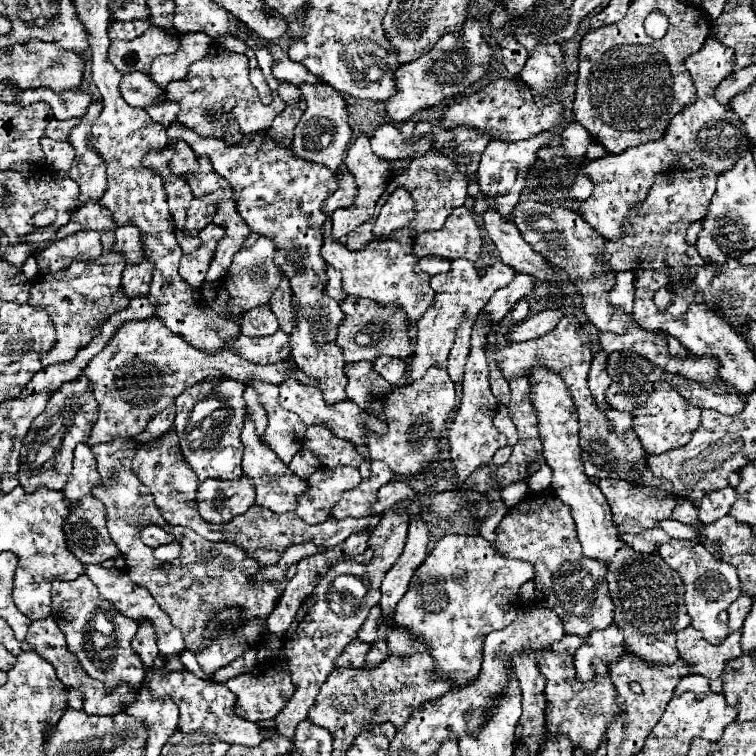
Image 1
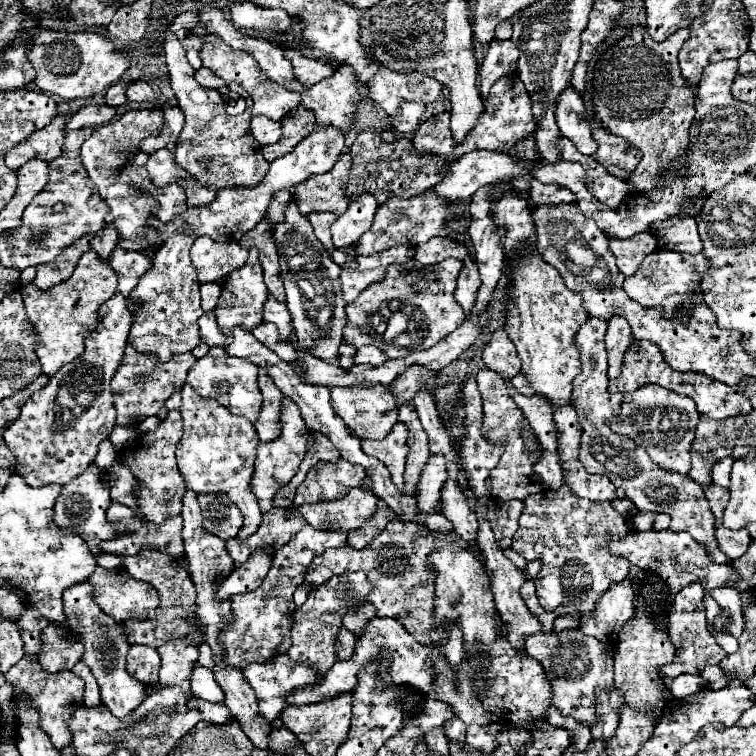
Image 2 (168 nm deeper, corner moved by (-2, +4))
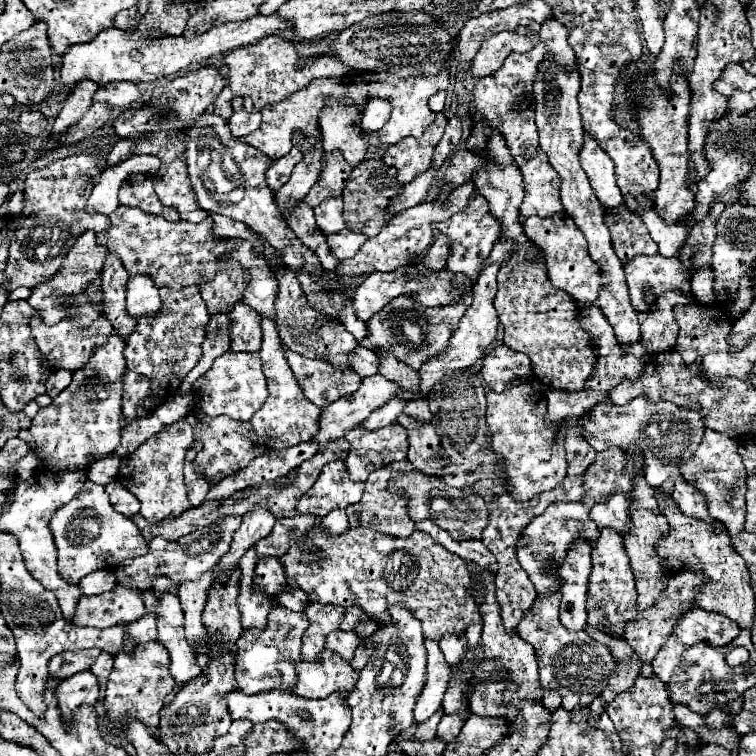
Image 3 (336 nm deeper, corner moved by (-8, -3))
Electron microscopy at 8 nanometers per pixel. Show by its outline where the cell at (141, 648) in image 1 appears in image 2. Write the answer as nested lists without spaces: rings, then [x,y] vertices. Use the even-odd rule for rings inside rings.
[[[130,646],[126,670],[140,680],[142,684],[156,684],[158,682],[158,668],[160,656],[156,648],[150,646]]]

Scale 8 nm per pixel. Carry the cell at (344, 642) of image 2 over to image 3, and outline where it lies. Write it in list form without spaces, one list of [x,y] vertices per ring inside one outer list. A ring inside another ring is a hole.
[[[332,631],[326,639],[326,649],[338,653],[340,657],[344,657],[346,661],[350,661],[354,657],[354,651],[356,647],[360,645],[358,637],[354,631]]]

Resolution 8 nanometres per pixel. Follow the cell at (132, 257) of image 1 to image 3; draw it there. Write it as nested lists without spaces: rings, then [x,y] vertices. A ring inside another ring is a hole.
[[[130,275],[126,289],[126,307],[128,313],[136,319],[140,315],[156,315],[160,309],[160,295],[148,275]]]

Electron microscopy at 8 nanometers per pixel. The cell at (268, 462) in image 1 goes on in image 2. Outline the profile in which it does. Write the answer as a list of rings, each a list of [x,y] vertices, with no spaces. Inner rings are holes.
[[[210,348],[212,352],[208,352],[204,358],[200,358],[188,372],[188,384],[192,384],[192,388],[204,396],[204,398],[216,398],[222,406],[228,406],[228,410],[232,414],[238,416],[246,416],[248,420],[252,420],[252,424],[258,420],[258,412],[260,412],[260,404],[262,404],[262,394],[258,390],[256,378],[258,378],[258,366],[254,366],[250,360],[244,358],[234,358],[228,356],[224,352],[224,348],[216,348],[218,354],[214,354],[214,348]]]

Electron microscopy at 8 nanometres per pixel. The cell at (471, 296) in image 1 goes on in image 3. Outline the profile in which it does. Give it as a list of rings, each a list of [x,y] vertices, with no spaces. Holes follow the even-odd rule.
[[[390,399],[386,405],[382,405],[380,409],[372,411],[372,415],[364,423],[360,423],[360,427],[368,429],[368,431],[374,431],[374,429],[380,429],[380,427],[386,427],[386,425],[394,423],[396,417],[406,407],[406,403],[408,401],[402,401],[402,399]]]

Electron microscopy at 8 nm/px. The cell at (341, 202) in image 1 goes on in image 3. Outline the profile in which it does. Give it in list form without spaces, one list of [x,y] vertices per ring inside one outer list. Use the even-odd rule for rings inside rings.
[[[340,151],[334,153],[324,153],[322,157],[322,173],[314,187],[308,191],[308,195],[302,199],[306,205],[316,207],[320,201],[330,199],[330,197],[340,197],[346,181],[352,173],[352,167],[344,161]]]

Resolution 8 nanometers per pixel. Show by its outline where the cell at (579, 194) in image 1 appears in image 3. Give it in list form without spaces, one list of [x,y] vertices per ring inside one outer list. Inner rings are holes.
[[[529,30],[527,35],[532,37],[535,43],[532,51],[508,55],[504,65],[496,73],[476,81],[474,99],[470,103],[470,115],[480,115],[480,123],[472,127],[472,133],[466,139],[466,147],[474,153],[484,153],[488,143],[488,131],[500,131],[502,137],[506,139],[506,147],[510,149],[524,177],[524,201],[520,205],[520,215],[552,217],[556,213],[562,213],[561,179],[551,165],[546,165],[548,157],[544,155],[538,143],[538,131],[534,123],[534,89],[532,89],[534,77],[538,73],[538,65],[544,59],[545,47],[538,39],[537,33]]]

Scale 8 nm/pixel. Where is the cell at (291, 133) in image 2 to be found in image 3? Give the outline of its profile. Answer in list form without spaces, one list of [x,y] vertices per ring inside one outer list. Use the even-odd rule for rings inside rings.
[[[292,149],[288,155],[272,161],[272,165],[266,171],[266,179],[268,179],[268,187],[276,193],[284,183],[288,183],[290,173],[294,169],[294,165],[302,159],[302,151],[300,149]]]

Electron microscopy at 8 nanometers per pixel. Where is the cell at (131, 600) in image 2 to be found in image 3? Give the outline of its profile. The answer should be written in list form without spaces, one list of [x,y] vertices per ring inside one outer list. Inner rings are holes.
[[[116,585],[116,589],[102,595],[94,595],[94,597],[84,595],[80,597],[72,623],[80,627],[104,629],[104,627],[136,621],[146,613],[142,595],[144,591],[132,591],[122,585]]]

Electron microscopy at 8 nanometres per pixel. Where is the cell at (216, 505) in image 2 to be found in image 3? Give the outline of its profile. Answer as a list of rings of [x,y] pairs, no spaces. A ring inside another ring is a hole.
[[[224,517],[212,525],[198,529],[196,533],[190,533],[182,539],[176,539],[176,541],[166,541],[164,537],[154,537],[148,541],[148,553],[146,555],[134,557],[134,559],[124,559],[124,563],[116,565],[116,569],[114,569],[116,583],[124,583],[124,587],[146,591],[152,587],[152,579],[160,577],[160,575],[172,579],[178,585],[182,581],[198,579],[200,573],[214,567],[222,559],[222,555],[228,553],[232,537],[234,537],[236,529],[240,527],[240,521],[242,521],[240,517]]]

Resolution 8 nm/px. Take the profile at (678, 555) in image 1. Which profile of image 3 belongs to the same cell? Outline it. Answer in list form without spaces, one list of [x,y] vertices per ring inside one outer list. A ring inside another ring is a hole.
[[[614,493],[604,503],[598,503],[592,507],[590,517],[596,521],[598,527],[612,527],[620,535],[624,535],[630,529],[628,517],[626,517],[626,495],[624,493]]]

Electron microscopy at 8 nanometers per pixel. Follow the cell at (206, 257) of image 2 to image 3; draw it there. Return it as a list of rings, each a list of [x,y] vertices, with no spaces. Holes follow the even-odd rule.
[[[226,267],[216,273],[212,281],[200,285],[200,295],[210,311],[210,315],[232,311],[232,307],[242,299],[246,285],[246,273],[238,267]]]

